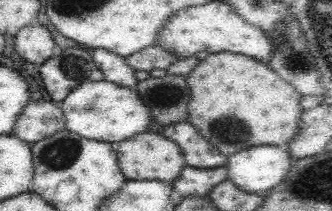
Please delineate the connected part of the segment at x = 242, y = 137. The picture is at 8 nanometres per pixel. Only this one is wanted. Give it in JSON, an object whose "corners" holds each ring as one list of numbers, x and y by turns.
{"corners":[[209,53,187,77,192,96,188,103,188,121,198,129,202,137,206,137,212,143,212,146,218,147,222,154,229,156,260,145,281,146,282,143,286,146,296,137,299,120,304,111,300,108,302,96,290,86,290,83,283,81,273,69,270,69,268,64,236,53]]}

